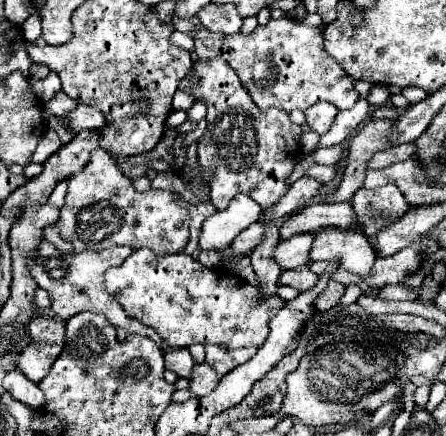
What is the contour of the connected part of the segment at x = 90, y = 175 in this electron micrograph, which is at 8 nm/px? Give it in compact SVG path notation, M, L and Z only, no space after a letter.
M95 149L85 169L71 175L67 183L69 189L59 221L43 229L45 239L53 237L53 229L57 229L59 235L73 245L73 251L103 251L109 247L127 245L131 249L149 247L161 255L181 253L189 243L189 207L185 207L173 191L135 191L131 181L115 167L111 155L103 149Z

